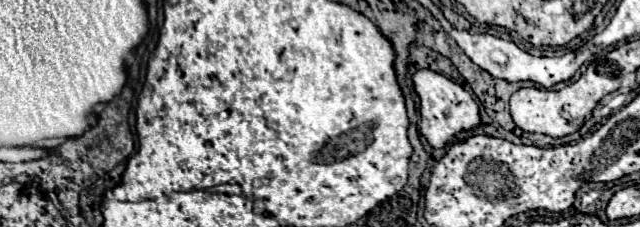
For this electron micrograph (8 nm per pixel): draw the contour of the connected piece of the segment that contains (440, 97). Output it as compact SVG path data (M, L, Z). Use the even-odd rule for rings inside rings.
M429 68L415 70L413 88L421 98L421 102L419 102L419 114L421 114L419 132L433 148L445 148L459 132L473 130L481 124L477 102L469 96L469 92L463 86L449 80L447 76L433 72Z

